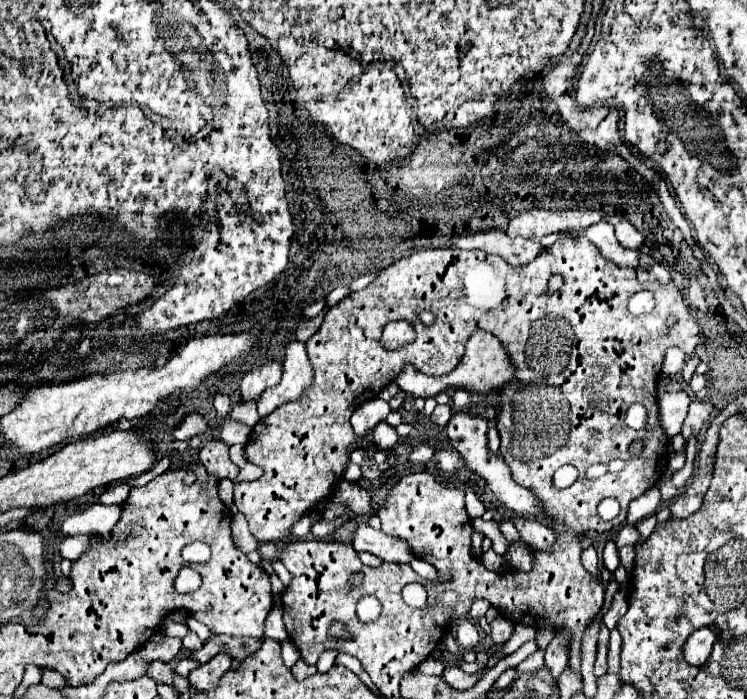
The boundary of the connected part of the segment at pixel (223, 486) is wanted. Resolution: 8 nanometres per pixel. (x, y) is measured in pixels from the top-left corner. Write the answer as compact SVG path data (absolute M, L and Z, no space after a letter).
M222 480L222 482L218 484L218 488L220 488L220 498L222 498L222 502L224 502L226 506L232 506L232 504L234 504L234 502L232 502L232 488L234 488L234 482Z

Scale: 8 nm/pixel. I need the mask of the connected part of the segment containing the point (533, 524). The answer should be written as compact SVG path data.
M514 518L514 526L520 532L520 540L524 540L534 550L548 550L554 544L554 530L534 518Z

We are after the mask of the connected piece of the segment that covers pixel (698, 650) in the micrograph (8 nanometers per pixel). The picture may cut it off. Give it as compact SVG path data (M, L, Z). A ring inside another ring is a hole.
M702 628L702 630L694 632L694 636L690 636L690 640L686 640L684 650L682 650L688 664L702 666L712 652L712 644L716 642L714 638L716 638L716 634L710 628Z

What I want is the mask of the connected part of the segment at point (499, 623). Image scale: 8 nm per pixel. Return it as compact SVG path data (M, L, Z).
M498 616L498 618L494 618L494 620L490 622L490 636L492 636L492 640L494 640L496 644L510 640L512 630L514 630L512 622L510 622L508 618L504 618L504 616Z

